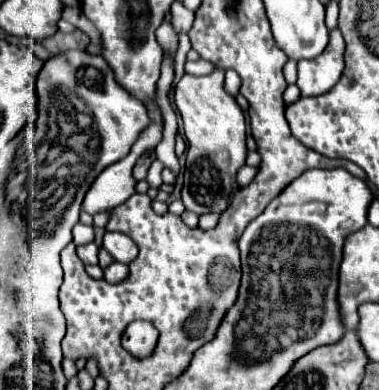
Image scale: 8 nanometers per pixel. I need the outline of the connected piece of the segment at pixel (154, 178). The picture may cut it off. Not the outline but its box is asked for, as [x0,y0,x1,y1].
[146,160,164,188]

